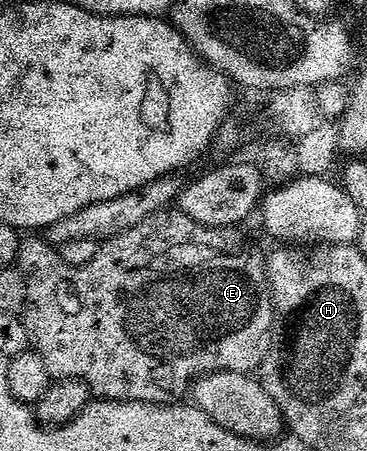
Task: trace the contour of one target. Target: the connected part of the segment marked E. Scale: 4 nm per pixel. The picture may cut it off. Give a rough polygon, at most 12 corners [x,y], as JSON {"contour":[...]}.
{"contour":[[163,211],[68,267],[23,240],[51,381],[176,405],[259,372],[266,257]]}

